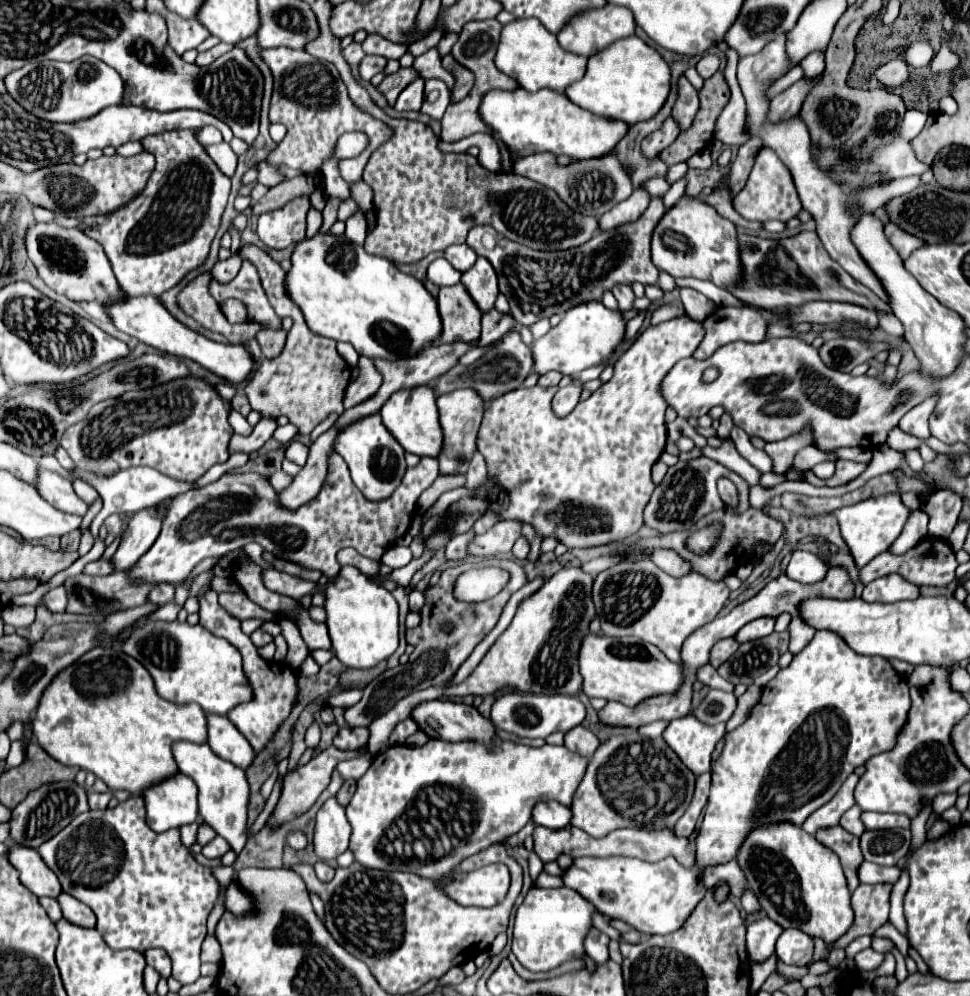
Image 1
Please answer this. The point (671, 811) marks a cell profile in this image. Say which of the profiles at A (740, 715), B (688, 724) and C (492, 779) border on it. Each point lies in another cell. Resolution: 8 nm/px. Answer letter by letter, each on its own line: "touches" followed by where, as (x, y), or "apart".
A: apart
B: touches (678, 757)
C: touches (579, 783)

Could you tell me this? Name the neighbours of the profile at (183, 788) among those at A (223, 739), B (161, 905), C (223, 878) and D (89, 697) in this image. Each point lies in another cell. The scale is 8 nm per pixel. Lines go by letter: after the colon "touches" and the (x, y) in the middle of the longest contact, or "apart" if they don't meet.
A: apart
B: touches (147, 822)
C: apart
D: touches (159, 783)

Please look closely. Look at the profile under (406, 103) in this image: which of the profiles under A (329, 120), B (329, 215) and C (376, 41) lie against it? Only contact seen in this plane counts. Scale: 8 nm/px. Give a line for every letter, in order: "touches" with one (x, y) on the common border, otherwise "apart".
A: apart
B: apart
C: apart

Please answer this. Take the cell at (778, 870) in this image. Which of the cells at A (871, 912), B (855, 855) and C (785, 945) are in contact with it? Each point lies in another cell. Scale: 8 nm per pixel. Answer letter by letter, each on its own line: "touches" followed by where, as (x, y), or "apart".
A: touches (852, 910)
B: touches (836, 858)
C: touches (801, 930)

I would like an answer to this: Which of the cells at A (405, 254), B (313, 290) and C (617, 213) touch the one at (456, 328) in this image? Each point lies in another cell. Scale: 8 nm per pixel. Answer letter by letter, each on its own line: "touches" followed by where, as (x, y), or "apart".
A: apart
B: touches (440, 320)
C: apart

